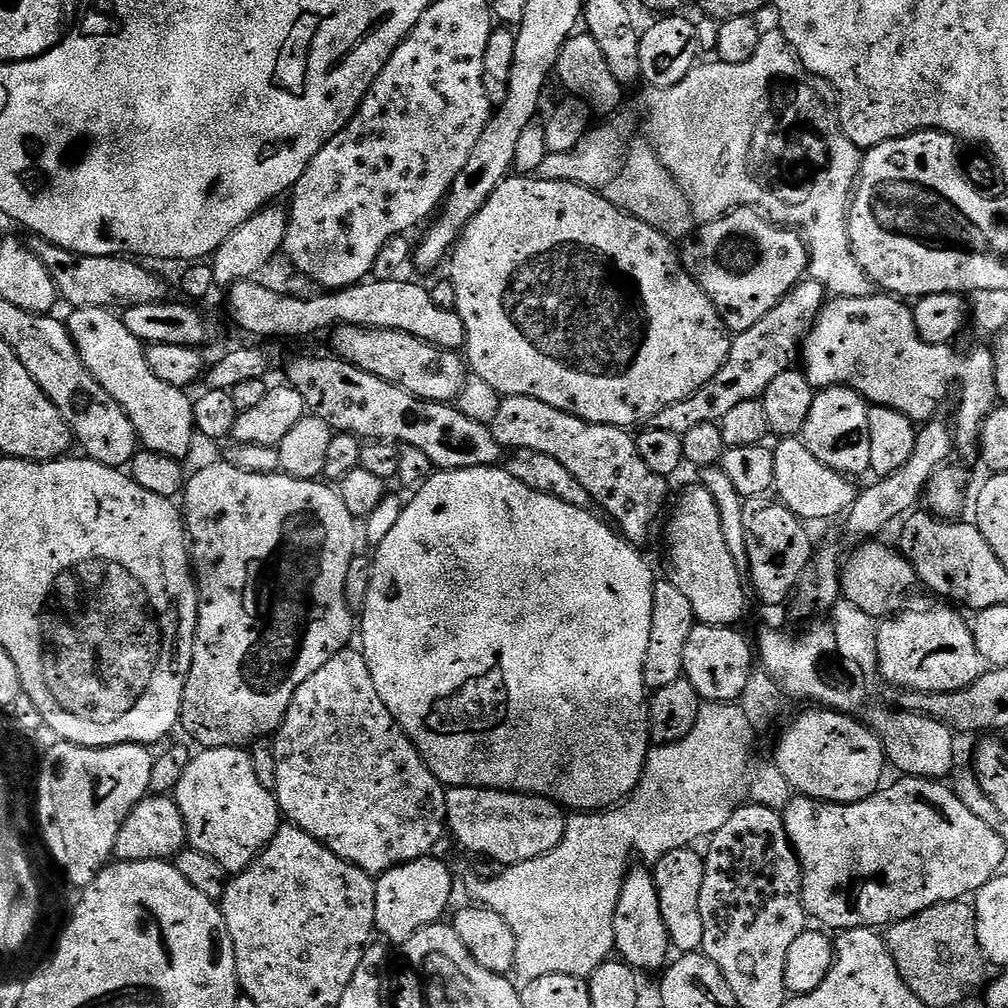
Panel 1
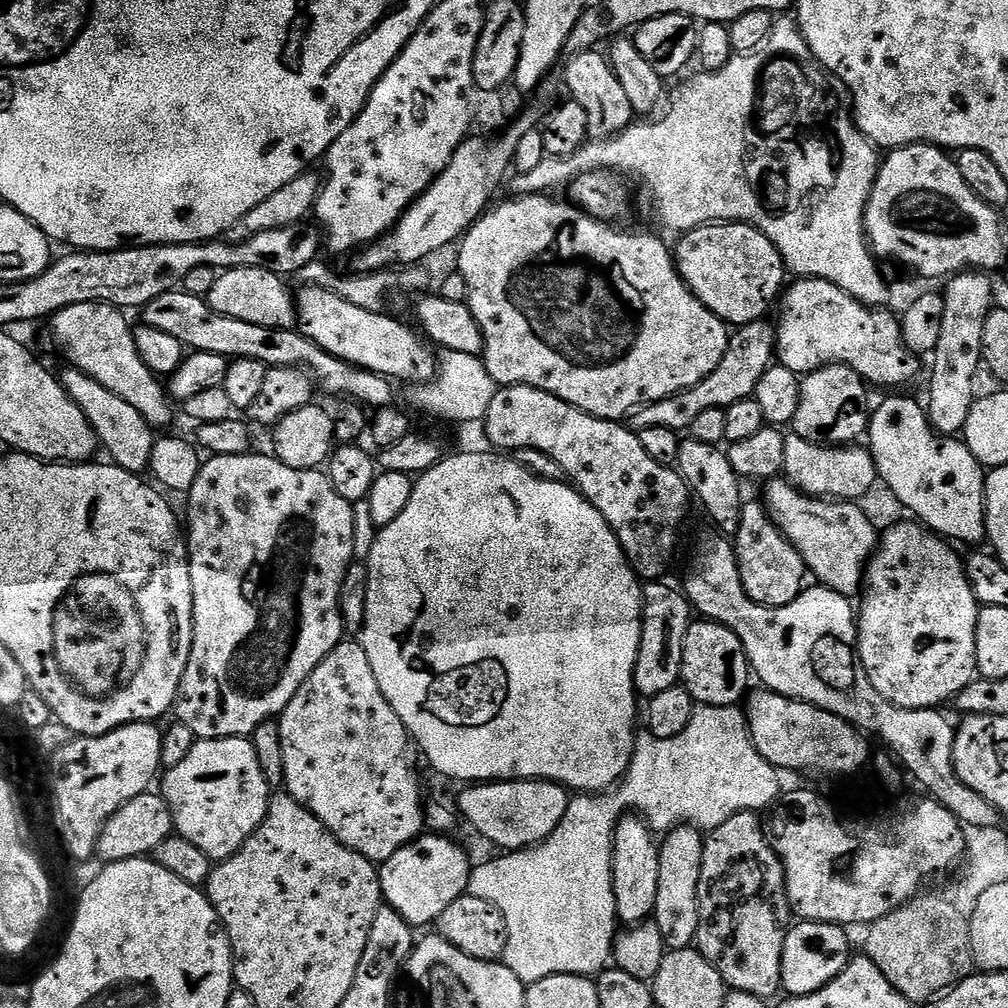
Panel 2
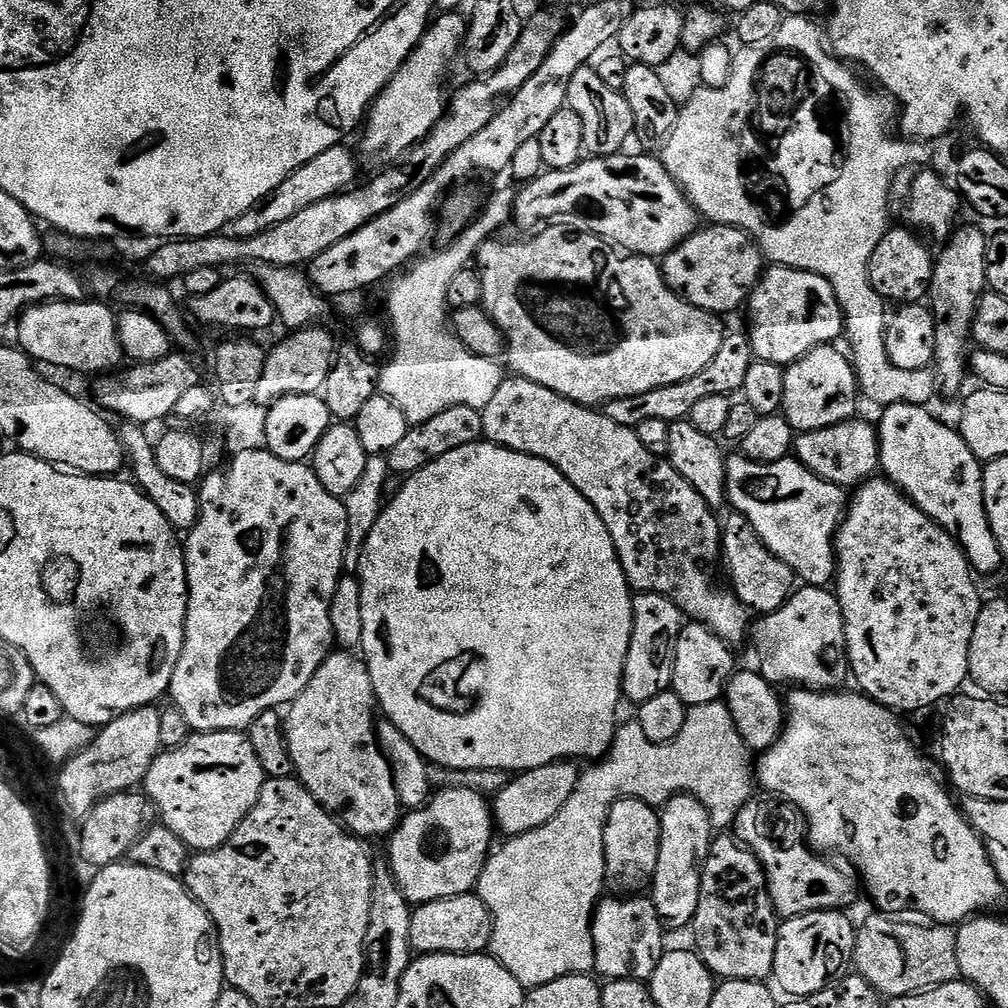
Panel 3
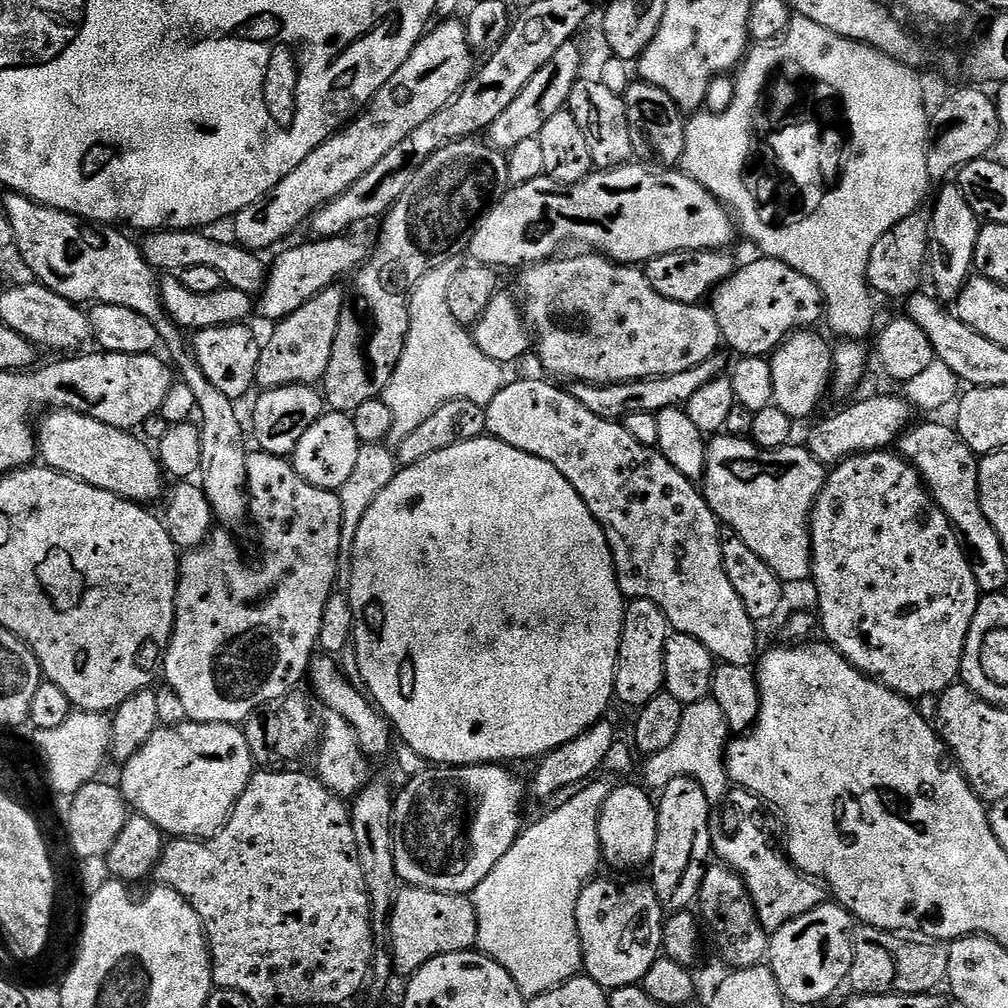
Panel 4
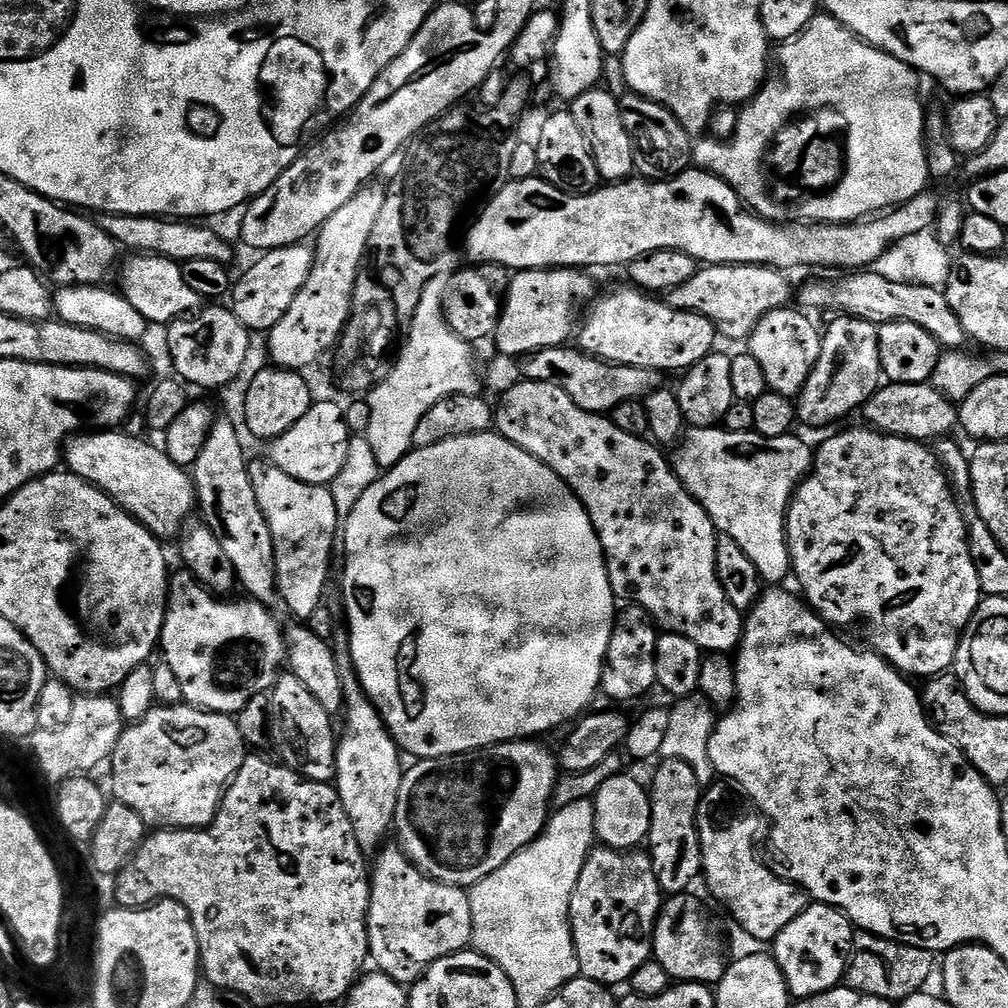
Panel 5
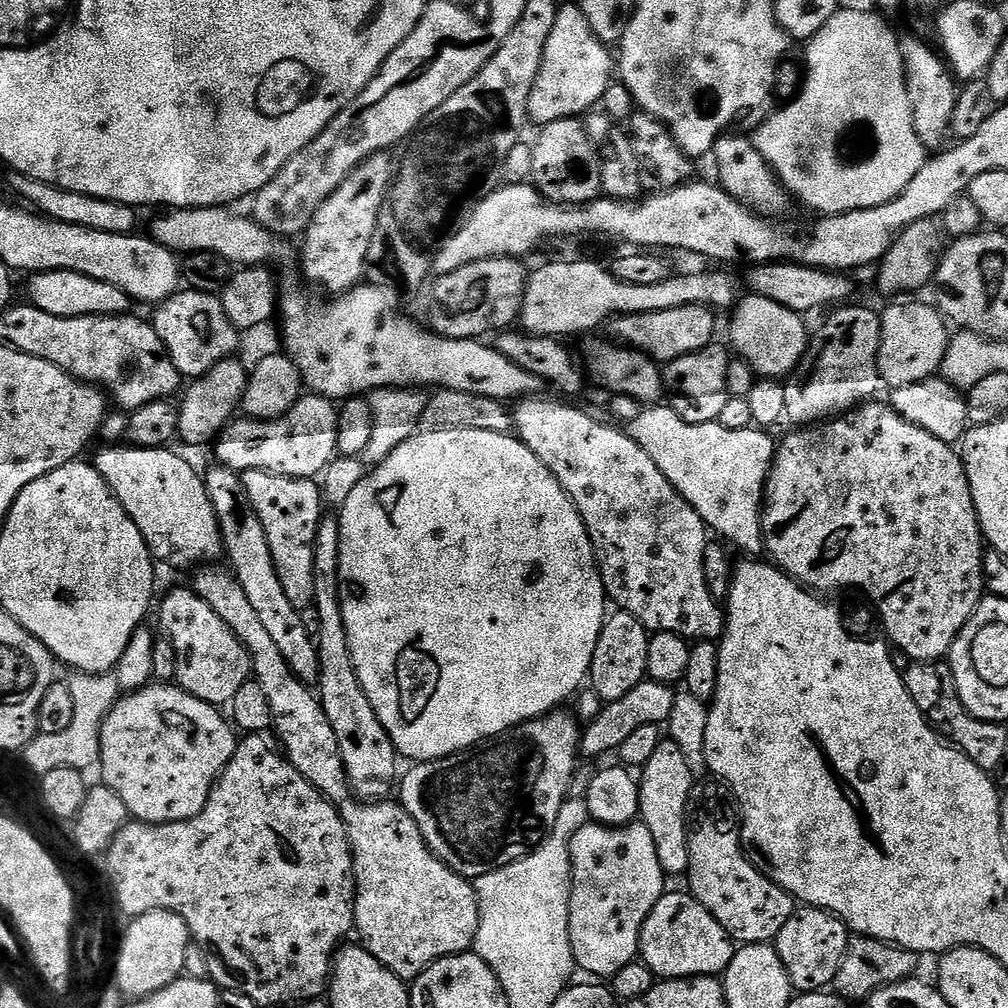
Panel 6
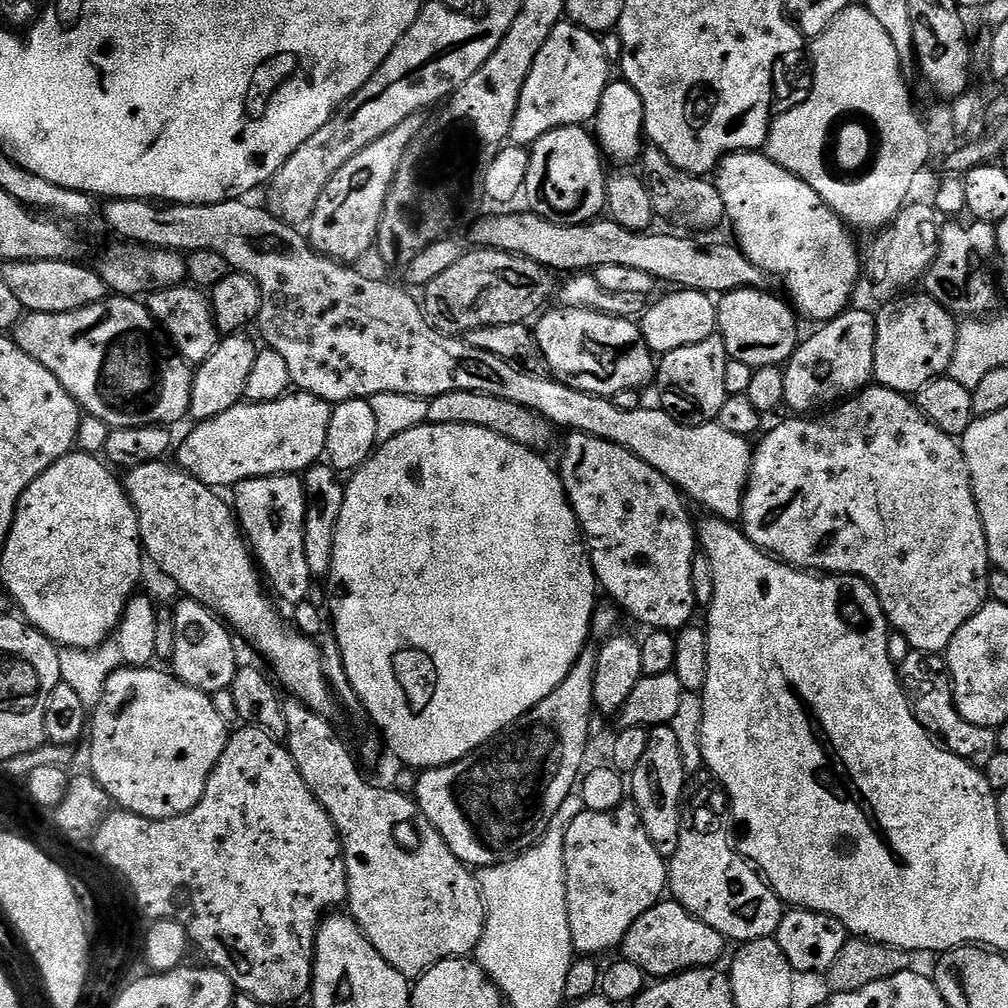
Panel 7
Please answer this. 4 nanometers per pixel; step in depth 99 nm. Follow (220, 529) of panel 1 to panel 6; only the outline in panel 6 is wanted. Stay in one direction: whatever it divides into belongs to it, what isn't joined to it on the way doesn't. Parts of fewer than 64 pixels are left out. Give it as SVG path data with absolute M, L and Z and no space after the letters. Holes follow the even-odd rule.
M250 470L243 473L244 489L260 515L266 538L278 570L278 578L290 586L294 606L305 609L314 598L314 550L316 535L322 519L322 488L315 479L295 480L289 476L275 476L272 472ZM191 587L176 588L162 600L158 612L160 608L163 635L174 646L174 654L178 654L175 683L207 704L227 705L234 694L242 690L244 683L253 679L252 656L244 649L234 630L230 630L230 626L226 626L226 622L222 622L222 618L218 618Z

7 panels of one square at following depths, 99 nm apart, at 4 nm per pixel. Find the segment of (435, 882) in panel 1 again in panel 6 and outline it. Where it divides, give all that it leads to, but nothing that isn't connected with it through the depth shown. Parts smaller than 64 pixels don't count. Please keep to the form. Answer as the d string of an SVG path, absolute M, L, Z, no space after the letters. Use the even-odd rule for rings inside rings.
M557 710L537 720L528 720L503 736L486 740L466 752L423 761L409 767L412 769L405 776L403 773L398 784L399 803L404 805L410 818L418 822L428 849L446 867L454 869L459 876L485 876L521 860L548 839L564 801L569 799L572 775L580 756L582 724L564 711Z

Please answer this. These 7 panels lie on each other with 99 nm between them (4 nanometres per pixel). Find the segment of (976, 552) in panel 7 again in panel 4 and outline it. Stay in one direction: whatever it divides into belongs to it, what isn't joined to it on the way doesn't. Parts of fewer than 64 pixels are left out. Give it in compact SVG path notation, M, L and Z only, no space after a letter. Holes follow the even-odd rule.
M881 450L879 452L863 452L861 456L850 456L847 460L842 461L841 464L835 465L827 473L824 481L824 489L820 491L820 496L816 500L816 505L812 507L812 575L811 579L816 580L816 600L820 603L820 620L818 616L818 624L824 627L823 639L831 644L836 651L841 652L849 662L855 666L859 672L864 672L871 676L880 684L884 684L890 690L894 690L900 696L906 696L913 702L920 702L923 696L932 696L931 698L939 697L941 692L945 692L951 684L957 683L960 676L960 663L964 657L964 647L966 646L966 638L970 634L970 626L974 622L974 614L980 605L981 591L978 582L974 582L974 570L970 570L970 562L967 554L964 553L964 546L960 542L959 536L956 534L956 529L953 528L952 523L946 518L946 514L936 505L932 495L928 493L928 487L925 486L924 480L917 472L913 464L909 464L903 456L897 454L892 450Z

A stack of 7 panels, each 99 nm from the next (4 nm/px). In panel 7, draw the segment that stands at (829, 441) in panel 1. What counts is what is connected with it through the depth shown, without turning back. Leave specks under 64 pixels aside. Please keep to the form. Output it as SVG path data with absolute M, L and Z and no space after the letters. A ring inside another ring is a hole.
M759 288L734 290L723 293L716 306L716 327L726 342L729 357L746 362L746 366L753 370L786 365L802 340L800 328L796 325L797 313L783 299L780 301L770 293Z

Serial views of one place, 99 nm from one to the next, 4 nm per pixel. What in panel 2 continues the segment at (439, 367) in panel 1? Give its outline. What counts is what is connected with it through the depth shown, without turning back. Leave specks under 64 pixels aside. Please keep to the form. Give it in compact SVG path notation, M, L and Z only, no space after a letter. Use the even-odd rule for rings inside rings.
M307 286L299 290L301 292L297 291L294 296L296 328L334 358L353 364L356 368L365 368L367 372L387 376L396 382L405 380L408 386L435 380L438 360L433 349L402 321L384 316L383 311L362 310L362 306L354 306L354 302L346 302L346 298L338 298L338 294L328 290Z

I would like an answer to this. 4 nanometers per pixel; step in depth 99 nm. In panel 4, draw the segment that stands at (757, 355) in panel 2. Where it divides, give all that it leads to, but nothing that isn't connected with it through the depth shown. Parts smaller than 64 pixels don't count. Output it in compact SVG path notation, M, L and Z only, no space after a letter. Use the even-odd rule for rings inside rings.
M720 354L711 356L706 362L694 366L690 370L682 370L678 374L669 376L631 380L621 384L581 384L576 382L571 385L570 391L574 398L578 398L578 402L582 402L582 406L586 406L586 410L598 414L598 418L623 422L630 414L656 414L667 408L687 406L690 398L694 398L694 394L698 390L702 390L702 386L706 386L706 382L717 380L719 376L725 375L726 364L724 368L722 357L723 355Z

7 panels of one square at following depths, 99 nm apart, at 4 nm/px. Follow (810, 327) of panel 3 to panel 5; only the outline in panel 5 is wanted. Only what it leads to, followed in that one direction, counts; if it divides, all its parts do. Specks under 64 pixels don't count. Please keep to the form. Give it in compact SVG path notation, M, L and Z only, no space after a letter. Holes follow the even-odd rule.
M713 264L701 267L690 278L690 282L684 282L673 292L667 293L666 302L672 308L677 308L683 312L693 312L702 318L706 318L716 328L721 337L728 340L747 341L753 330L762 322L766 314L770 314L779 308L789 307L791 298L794 296L794 284L787 280L785 273L779 268L770 268L767 264Z

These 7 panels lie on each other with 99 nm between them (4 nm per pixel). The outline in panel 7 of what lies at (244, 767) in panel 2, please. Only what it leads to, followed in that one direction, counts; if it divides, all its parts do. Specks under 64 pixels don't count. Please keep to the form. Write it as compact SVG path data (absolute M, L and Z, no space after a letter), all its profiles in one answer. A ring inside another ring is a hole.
M121 666L114 674L110 674L110 678L106 682L106 690L90 716L90 736L92 732L92 768L90 768L90 774L100 783L102 790L106 790L106 794L112 799L112 803L117 809L133 812L147 820L169 820L175 816L186 814L190 810L194 810L194 806L198 806L198 802L206 790L206 782L210 778L218 758L222 758L222 750L226 750L230 735L230 727L228 728L223 714L216 709L216 704L212 700L215 699L209 693L200 692L197 688L183 684L181 680L176 679L171 671L159 672L156 666L147 668Z

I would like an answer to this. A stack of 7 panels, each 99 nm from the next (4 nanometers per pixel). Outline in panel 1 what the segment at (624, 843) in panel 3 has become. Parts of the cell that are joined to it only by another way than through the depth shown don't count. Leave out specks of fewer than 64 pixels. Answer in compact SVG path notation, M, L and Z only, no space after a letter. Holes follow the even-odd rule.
M639 866L633 867L624 879L622 894L618 894L618 906L614 910L614 938L619 959L632 969L659 973L665 967L670 953L668 931L662 922L656 877L649 869L647 872Z

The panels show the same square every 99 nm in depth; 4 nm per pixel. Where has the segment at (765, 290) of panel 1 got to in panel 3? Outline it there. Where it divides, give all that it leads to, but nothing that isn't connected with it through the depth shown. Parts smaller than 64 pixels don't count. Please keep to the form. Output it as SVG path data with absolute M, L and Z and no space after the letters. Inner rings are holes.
M712 224L705 232L704 229L697 230L674 250L667 252L662 257L662 271L666 286L670 286L670 290L685 302L713 314L725 314L724 312L736 312L739 308L741 311L747 305L748 297L766 271L766 261L764 253L748 233L740 228L732 228L729 224Z

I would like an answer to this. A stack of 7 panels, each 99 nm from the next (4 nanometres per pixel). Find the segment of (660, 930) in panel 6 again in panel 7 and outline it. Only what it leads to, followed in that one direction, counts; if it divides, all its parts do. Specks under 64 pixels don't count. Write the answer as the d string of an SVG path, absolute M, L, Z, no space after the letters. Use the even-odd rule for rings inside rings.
M661 900L634 920L620 947L621 957L641 966L645 975L663 978L676 975L688 968L705 968L717 965L726 947L724 936L713 927L694 918L679 903Z

